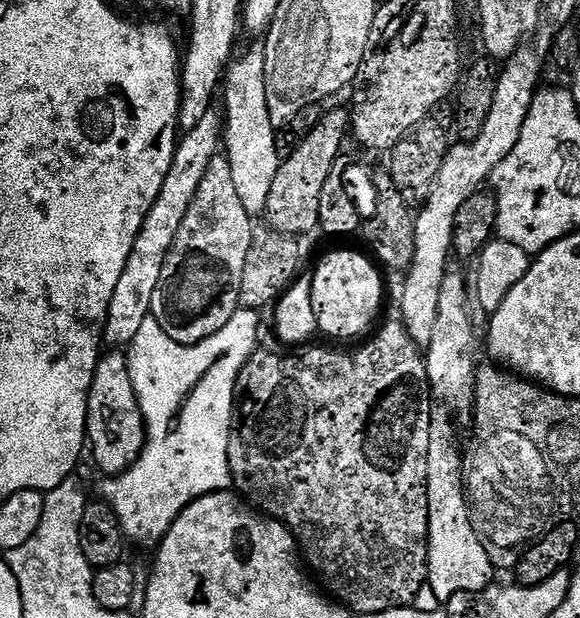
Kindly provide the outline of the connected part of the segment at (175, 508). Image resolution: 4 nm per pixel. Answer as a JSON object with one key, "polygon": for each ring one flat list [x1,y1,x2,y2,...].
{"polygon":[[241,307,236,310,230,323,222,327,222,331,202,339,197,345,183,345,162,331,158,319,150,315,142,319,142,327,138,335,134,335,131,345,127,346,126,356,130,383,134,383,134,391,144,416,144,446,140,457,125,473,109,476,105,480,108,482,102,494,103,500,120,520,124,536,129,542,159,546,160,540,168,534,186,506,199,497,225,492,232,485,228,444,234,428,234,406,238,401,236,380,250,355,258,348,258,323,257,310]]}

